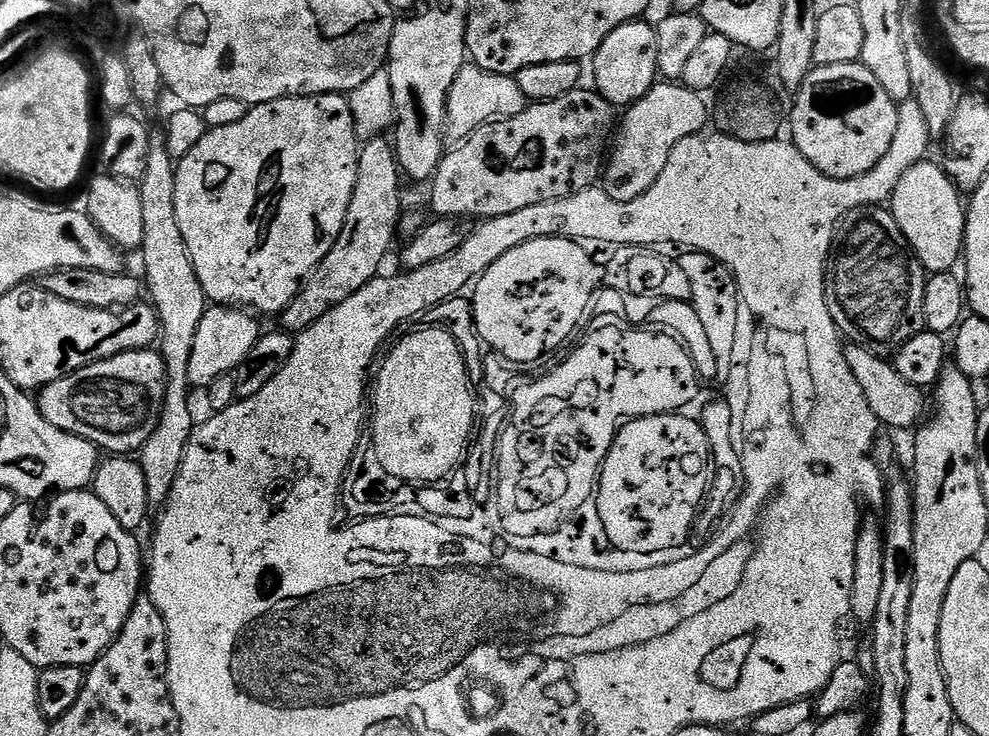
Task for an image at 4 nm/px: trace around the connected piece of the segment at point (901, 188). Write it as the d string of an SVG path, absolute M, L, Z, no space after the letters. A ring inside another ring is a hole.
M925 158L910 166L910 170L898 178L898 186L892 191L890 201L893 218L928 274L950 272L957 267L956 263L961 263L966 219L966 204L960 189L939 163L931 164L930 161Z

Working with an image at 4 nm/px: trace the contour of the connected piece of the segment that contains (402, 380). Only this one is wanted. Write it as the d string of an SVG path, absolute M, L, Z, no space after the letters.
M431 326L422 328L406 335L391 350L378 372L374 392L370 394L370 433L379 445L380 460L392 472L413 479L432 479L448 472L448 468L456 464L460 448L464 448L464 432L468 432L468 420L471 419L470 368L461 347L448 330Z

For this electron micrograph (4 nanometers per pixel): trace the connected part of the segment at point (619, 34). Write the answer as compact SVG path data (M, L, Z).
M641 18L639 20L631 20L626 22L622 26L618 26L618 30L614 30L607 38L606 42L602 42L602 46L597 50L595 56L591 57L590 64L592 64L592 76L596 79L596 84L594 84L595 91L599 92L601 98L608 101L609 104L613 106L627 106L638 102L638 98L642 98L652 87L658 83L658 73L660 67L658 66L658 34L656 33L655 27L650 23L647 24L647 19Z

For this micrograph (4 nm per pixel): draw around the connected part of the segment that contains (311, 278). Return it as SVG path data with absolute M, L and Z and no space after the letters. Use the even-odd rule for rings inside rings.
M383 135L363 141L358 162L358 182L354 186L354 194L350 202L350 210L346 214L346 222L338 242L322 258L322 262L308 275L300 293L279 313L283 331L299 334L307 330L311 324L318 322L334 306L346 302L362 286L381 275L384 259L392 248L392 239L398 236L402 209L400 196L402 193L402 173L400 161L396 159L396 150L391 139Z

